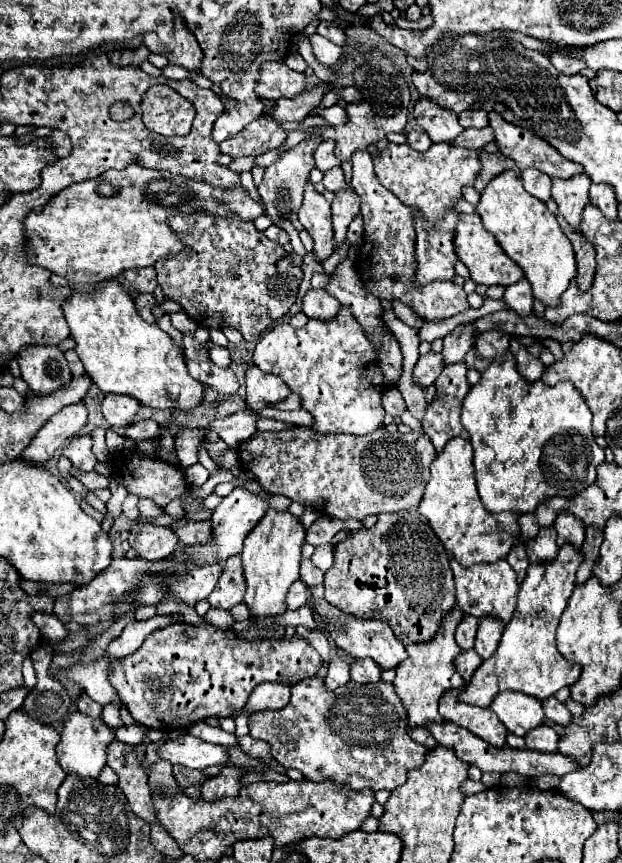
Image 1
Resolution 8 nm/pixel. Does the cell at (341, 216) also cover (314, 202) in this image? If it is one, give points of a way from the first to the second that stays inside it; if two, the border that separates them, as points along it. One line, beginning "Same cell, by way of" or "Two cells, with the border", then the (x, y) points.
Two cells, with the border (331, 203), (332, 223), (334, 230), (333, 240), (335, 241), (335, 250)

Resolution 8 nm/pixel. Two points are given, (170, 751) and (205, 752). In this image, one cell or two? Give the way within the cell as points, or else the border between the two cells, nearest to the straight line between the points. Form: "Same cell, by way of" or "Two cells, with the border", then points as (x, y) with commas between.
Same cell, by way of (189, 750)

